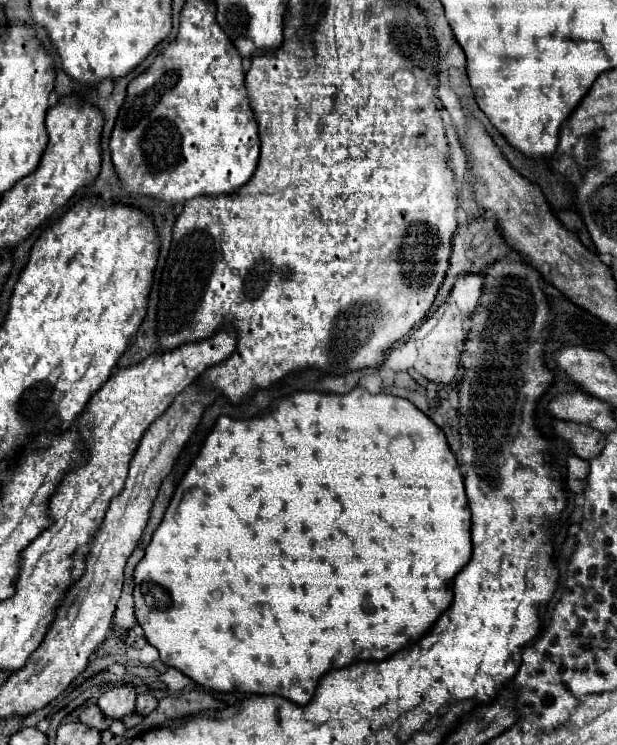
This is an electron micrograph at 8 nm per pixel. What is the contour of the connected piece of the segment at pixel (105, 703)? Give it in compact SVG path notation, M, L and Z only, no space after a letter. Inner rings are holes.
M130 682L122 686L114 686L98 698L98 706L102 708L102 712L114 720L120 720L126 714L132 714L134 702L136 702L136 690Z

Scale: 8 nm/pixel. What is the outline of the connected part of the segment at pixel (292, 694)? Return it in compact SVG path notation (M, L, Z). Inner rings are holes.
M354 388L348 394L332 394L332 392L296 392L288 398L278 400L276 408L270 408L254 418L248 420L234 420L228 416L220 416L213 428L208 433L208 438L200 450L200 454L196 456L196 460L192 462L190 470L184 474L184 478L180 480L180 484L176 486L176 492L166 508L164 520L160 522L160 526L156 528L144 558L140 560L140 564L134 570L134 602L136 602L136 620L138 624L144 628L144 634L148 638L148 642L160 652L160 660L172 668L178 668L182 674L190 676L194 682L198 682L204 688L210 690L218 690L218 692L250 692L250 694L270 695L277 694L284 696L288 700L292 700L294 704L302 704L306 706L316 690L318 680L332 668L344 668L345 666L360 661L376 661L386 660L388 656L392 656L394 652L408 648L410 642L420 640L438 620L438 616L442 612L446 612L446 608L450 608L452 604L452 580L458 574L458 570L462 570L466 566L466 562L470 560L472 554L472 540L470 540L470 508L468 508L468 500L466 500L466 492L464 492L464 478L460 472L460 466L456 462L456 456L450 452L448 442L444 432L424 414L420 412L410 400L406 398L398 398L398 396L390 396L390 394L370 394L364 388Z

